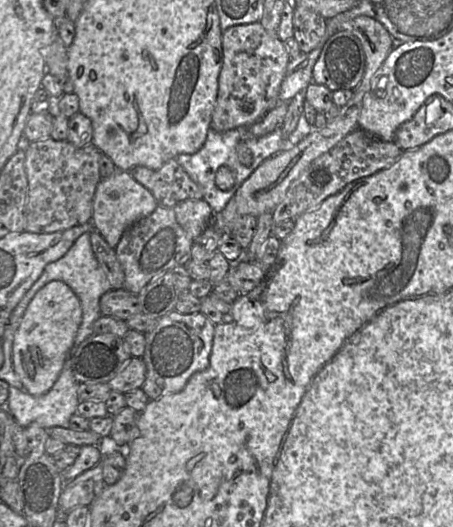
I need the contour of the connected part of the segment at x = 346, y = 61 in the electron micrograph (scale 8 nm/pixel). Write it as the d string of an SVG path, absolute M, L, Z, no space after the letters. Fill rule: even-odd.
M343 29L332 35L325 43L313 68L313 83L324 85L331 91L354 90L362 81L365 66L366 57L359 38L351 30Z

